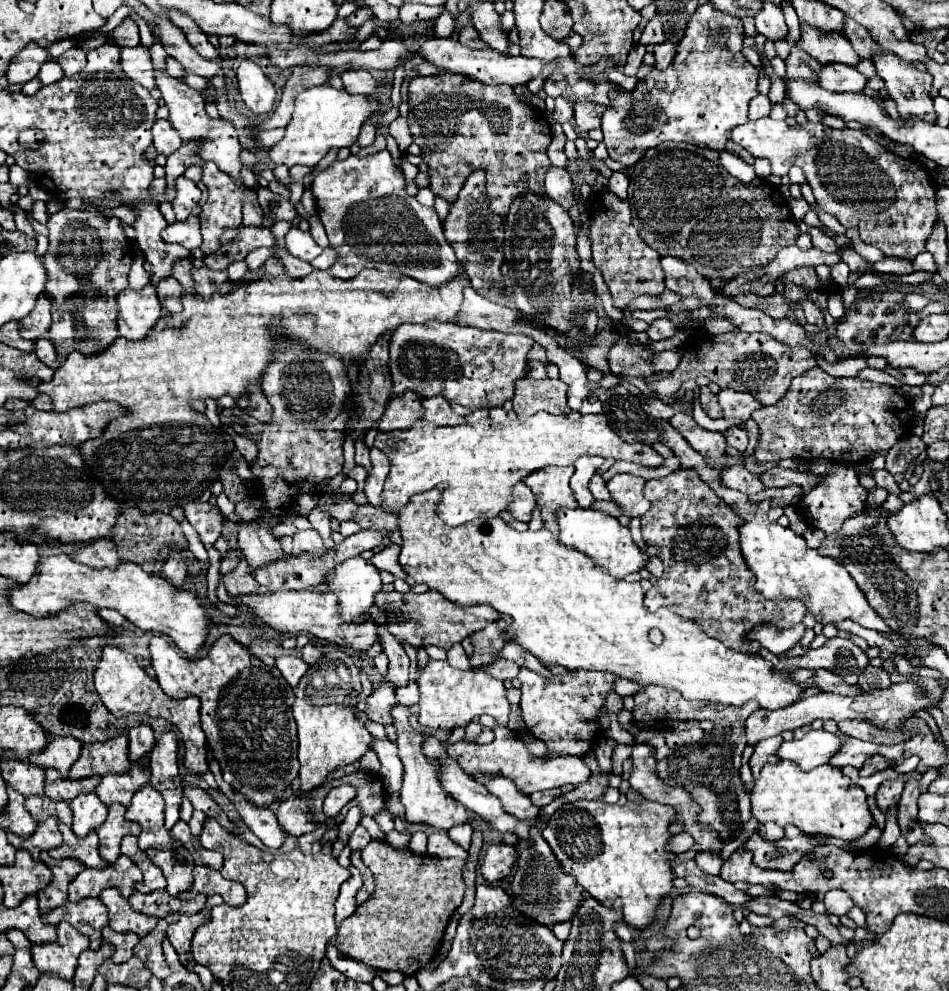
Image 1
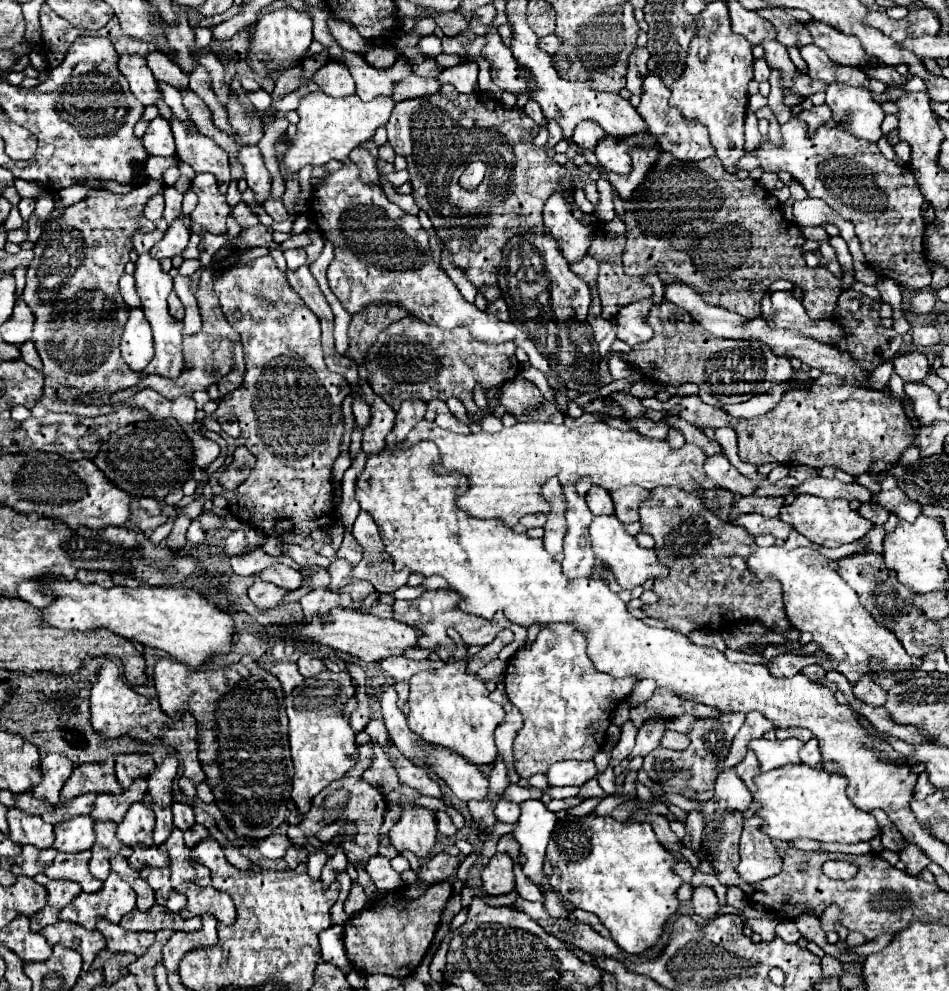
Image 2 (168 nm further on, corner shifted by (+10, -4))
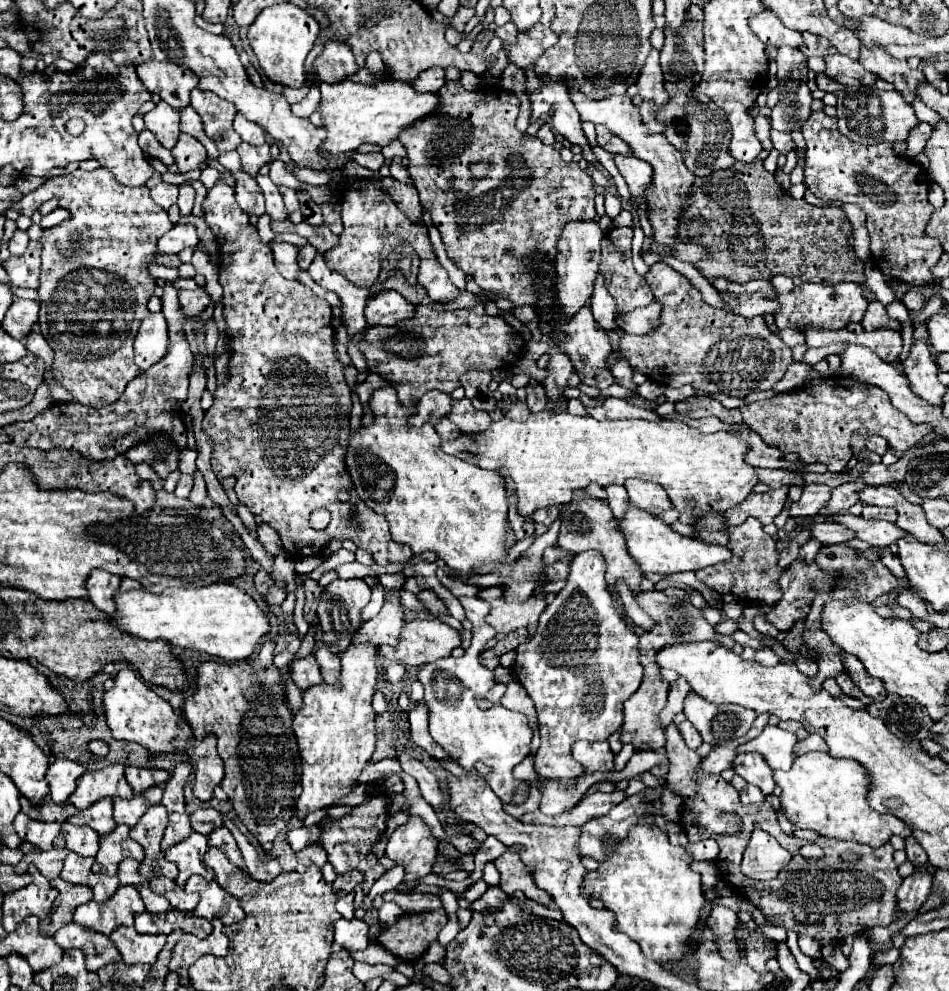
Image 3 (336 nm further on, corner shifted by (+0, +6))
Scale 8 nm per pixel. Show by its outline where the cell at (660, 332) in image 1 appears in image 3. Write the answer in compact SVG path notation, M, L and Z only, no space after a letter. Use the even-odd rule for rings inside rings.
M652 300L646 308L636 308L624 316L616 318L616 324L626 334L648 334L658 326L662 304L658 300Z

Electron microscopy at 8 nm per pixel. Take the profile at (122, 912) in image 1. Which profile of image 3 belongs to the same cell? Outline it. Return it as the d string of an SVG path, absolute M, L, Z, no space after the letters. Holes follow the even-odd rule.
M116 928L110 934L116 950L122 954L124 964L150 964L154 966L156 956L160 954L162 946L166 944L164 934L138 934L134 928Z

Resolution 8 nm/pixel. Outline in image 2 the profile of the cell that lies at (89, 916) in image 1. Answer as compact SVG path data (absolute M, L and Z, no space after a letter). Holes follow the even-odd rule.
M60 920L48 928L42 928L40 932L48 940L48 944L52 944L52 946L64 944L72 950L78 950L82 954L82 960L84 960L84 970L88 970L92 960L96 958L96 954L106 948L104 936L100 936L98 930L88 932L84 926L72 924L68 920Z

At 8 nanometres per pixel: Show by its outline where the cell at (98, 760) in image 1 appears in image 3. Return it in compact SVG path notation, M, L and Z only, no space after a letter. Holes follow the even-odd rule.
M114 764L106 766L98 772L86 772L76 786L76 792L68 798L72 806L78 810L84 810L86 806L92 806L100 798L126 798L130 800L134 796L130 784L124 778L124 766Z

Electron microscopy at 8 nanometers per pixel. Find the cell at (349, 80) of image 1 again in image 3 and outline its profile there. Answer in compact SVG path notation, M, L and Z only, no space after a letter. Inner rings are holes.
M326 42L314 60L314 74L322 82L340 82L358 70L354 54L342 42Z

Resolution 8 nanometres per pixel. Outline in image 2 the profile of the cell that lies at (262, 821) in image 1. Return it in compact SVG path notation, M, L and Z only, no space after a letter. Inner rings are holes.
M270 834L262 840L252 840L252 842L264 858L282 858L286 848L290 846L288 836L284 836L284 834Z

